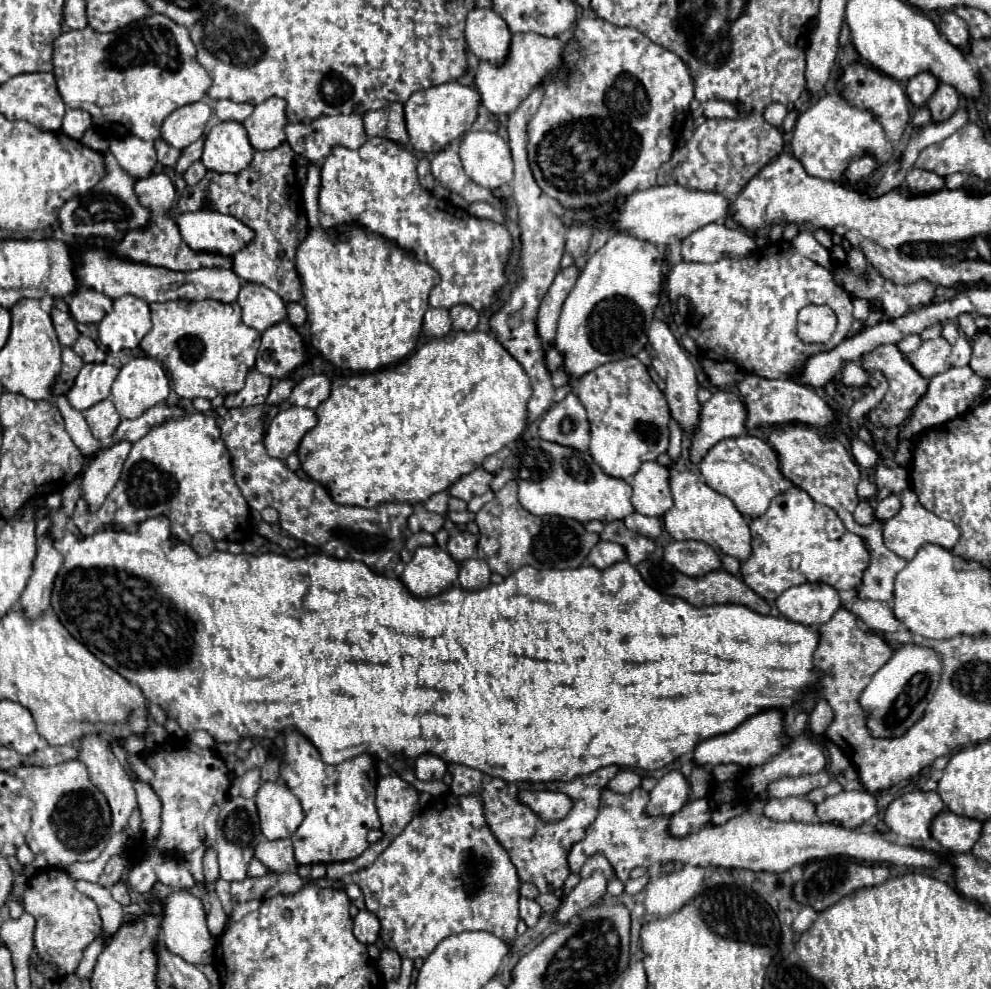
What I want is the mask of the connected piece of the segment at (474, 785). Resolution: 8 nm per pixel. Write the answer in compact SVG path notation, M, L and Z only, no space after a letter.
M455 763L451 765L449 771L453 775L451 791L455 795L475 793L475 795L483 797L487 823L489 823L491 831L495 833L495 837L499 839L499 843L509 851L509 857L511 857L513 865L517 867L519 879L521 881L533 881L541 893L549 891L549 889L561 889L563 881L569 875L569 869L567 869L569 847L571 847L571 843L577 843L579 839L583 839L587 827L597 817L601 787L589 785L591 775L589 777L577 777L573 781L555 781L553 785L547 785L553 791L565 793L573 801L573 805L571 805L571 811L565 819L557 819L557 821L549 821L549 823L543 823L543 821L535 823L533 813L517 801L517 785L515 783L507 783L499 777L481 773L477 769L471 769L465 765L455 765Z

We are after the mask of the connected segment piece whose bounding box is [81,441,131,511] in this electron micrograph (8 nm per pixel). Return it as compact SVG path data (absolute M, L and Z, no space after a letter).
M121 441L109 449L103 449L89 461L83 473L83 495L81 495L89 511L97 511L111 493L111 489L115 487L115 483L119 481L129 449L131 445Z

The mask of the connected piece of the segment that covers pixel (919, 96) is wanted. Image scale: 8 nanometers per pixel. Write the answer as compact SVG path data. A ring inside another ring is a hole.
M919 73L915 77L909 79L907 83L907 95L911 99L913 105L921 107L929 101L929 97L933 95L933 91L939 87L939 79L931 73Z

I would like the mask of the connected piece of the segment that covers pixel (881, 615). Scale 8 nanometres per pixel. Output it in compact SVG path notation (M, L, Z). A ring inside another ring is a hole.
M853 597L851 603L843 603L843 609L853 613L871 631L877 631L877 633L895 633L899 627L899 621L891 613L889 603L883 603L883 601Z

